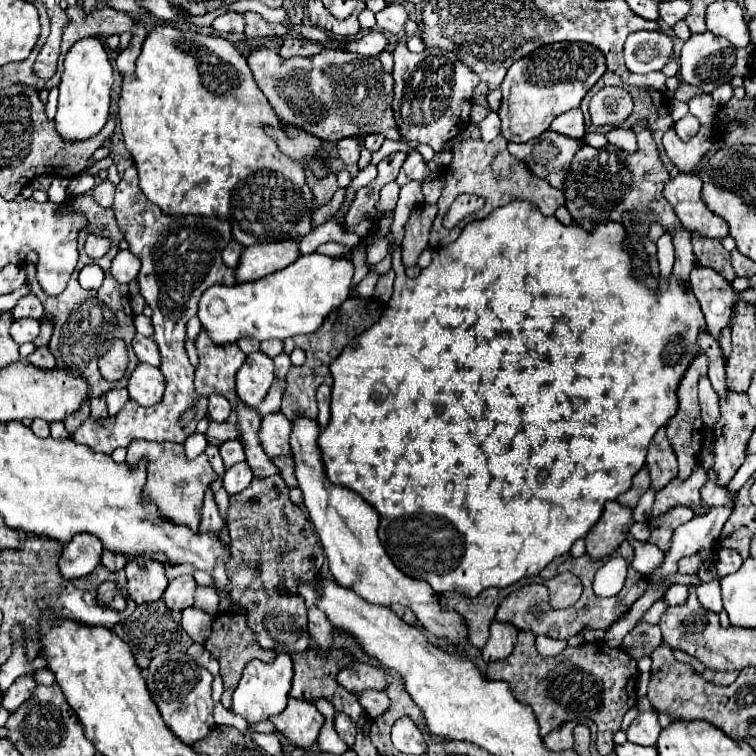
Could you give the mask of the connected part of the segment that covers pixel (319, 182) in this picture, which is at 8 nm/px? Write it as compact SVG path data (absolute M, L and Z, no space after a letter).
M309 169L305 171L305 181L309 185L309 189L313 191L315 197L315 209L319 209L319 205L325 205L333 193L337 191L337 175L329 173L325 179L317 179Z

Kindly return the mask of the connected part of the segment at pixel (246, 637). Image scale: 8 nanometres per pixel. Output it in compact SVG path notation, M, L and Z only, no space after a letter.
M223 613L223 615L217 615L215 621L213 621L213 633L211 637L207 639L205 643L205 649L219 661L221 665L221 677L223 677L223 683L225 683L225 693L221 697L221 705L225 709L231 709L231 695L235 691L235 685L239 683L241 675L243 675L243 669L249 661L253 659L261 659L261 661L273 661L275 659L275 653L273 651L267 651L267 649L261 649L255 641L255 635L253 631L247 627L247 617L245 615L235 615L235 613Z

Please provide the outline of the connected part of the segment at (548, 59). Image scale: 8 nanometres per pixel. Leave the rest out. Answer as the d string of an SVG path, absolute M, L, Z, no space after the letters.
M551 43L515 61L501 83L505 93L499 111L501 135L515 143L527 143L529 139L539 137L559 113L579 109L581 99L599 81L605 69L603 53L587 43Z

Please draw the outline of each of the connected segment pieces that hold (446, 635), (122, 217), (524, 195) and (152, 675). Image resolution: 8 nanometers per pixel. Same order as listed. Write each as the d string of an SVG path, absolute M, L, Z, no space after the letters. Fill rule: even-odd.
M297 417L293 421L291 449L295 457L295 475L299 481L299 489L305 497L305 509L309 511L319 541L325 549L329 571L335 583L351 589L353 593L375 605L389 607L393 603L401 603L409 607L415 613L417 621L423 625L423 629L427 629L439 639L445 639L447 645L459 647L459 643L467 639L467 623L463 621L463 617L455 611L441 609L437 603L437 595L427 581L407 577L393 565L377 537L377 511L371 505L367 505L357 493L341 489L339 485L333 485L327 479L317 437L319 425L315 421L309 421L307 417Z
M129 167L123 173L121 183L115 191L113 211L117 225L123 231L125 241L129 243L129 251L141 259L137 283L141 287L143 299L153 309L153 339L161 351L161 371L167 379L167 389L163 401L153 407L141 407L129 399L117 415L107 417L105 421L87 419L71 435L75 443L83 443L89 449L105 455L111 455L117 447L127 447L135 439L183 443L189 435L195 433L195 425L207 415L207 397L199 397L195 393L195 375L185 351L187 321L197 315L199 297L207 287L217 283L237 283L235 269L223 265L221 259L221 251L233 239L229 221L199 215L167 217L155 203L147 201L147 197L139 191L135 167ZM191 407L195 407L195 417L189 423L181 423L181 415Z
M499 135L495 137L491 143L483 143L481 139L469 139L469 141L463 141L459 143L455 149L453 149L453 161L451 165L443 171L443 177L445 177L445 189L442 190L441 197L437 201L439 205L439 213L435 217L435 223L433 223L433 231L431 231L431 239L429 239L429 247L431 249L439 249L439 247L445 247L449 243L453 243L459 235L459 231L447 231L443 225L441 225L441 219L445 215L445 211L449 209L451 203L455 201L457 195L461 193L475 193L475 195L481 195L487 203L485 207L481 209L481 217L489 215L493 209L497 207L503 207L507 205L509 201L515 201L515 199L527 199L531 201L533 205L539 207L539 211L543 215L553 215L557 207L561 207L565 203L565 195L561 189L555 189L551 187L545 179L539 179L535 177L527 165L523 165L523 161L515 159L509 151L507 151L507 141Z
M171 651L155 655L147 667L147 689L163 715L167 727L185 743L193 745L195 741L207 737L215 727L213 721L213 699L211 699L211 681L213 675L197 665L187 653Z

